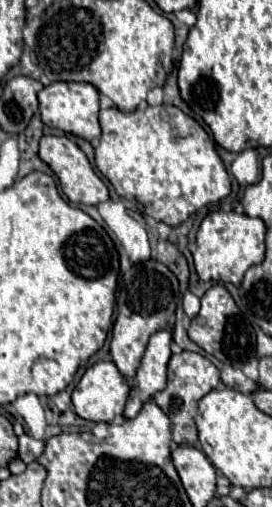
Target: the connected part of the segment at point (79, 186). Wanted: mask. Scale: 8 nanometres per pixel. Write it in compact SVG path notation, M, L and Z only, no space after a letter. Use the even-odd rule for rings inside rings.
M43 136L41 144L39 144L39 156L57 174L63 192L67 194L67 198L73 204L81 202L81 204L87 204L87 206L97 206L99 202L105 202L109 198L109 188L95 174L95 170L91 168L91 162L85 156L85 152L69 136Z

